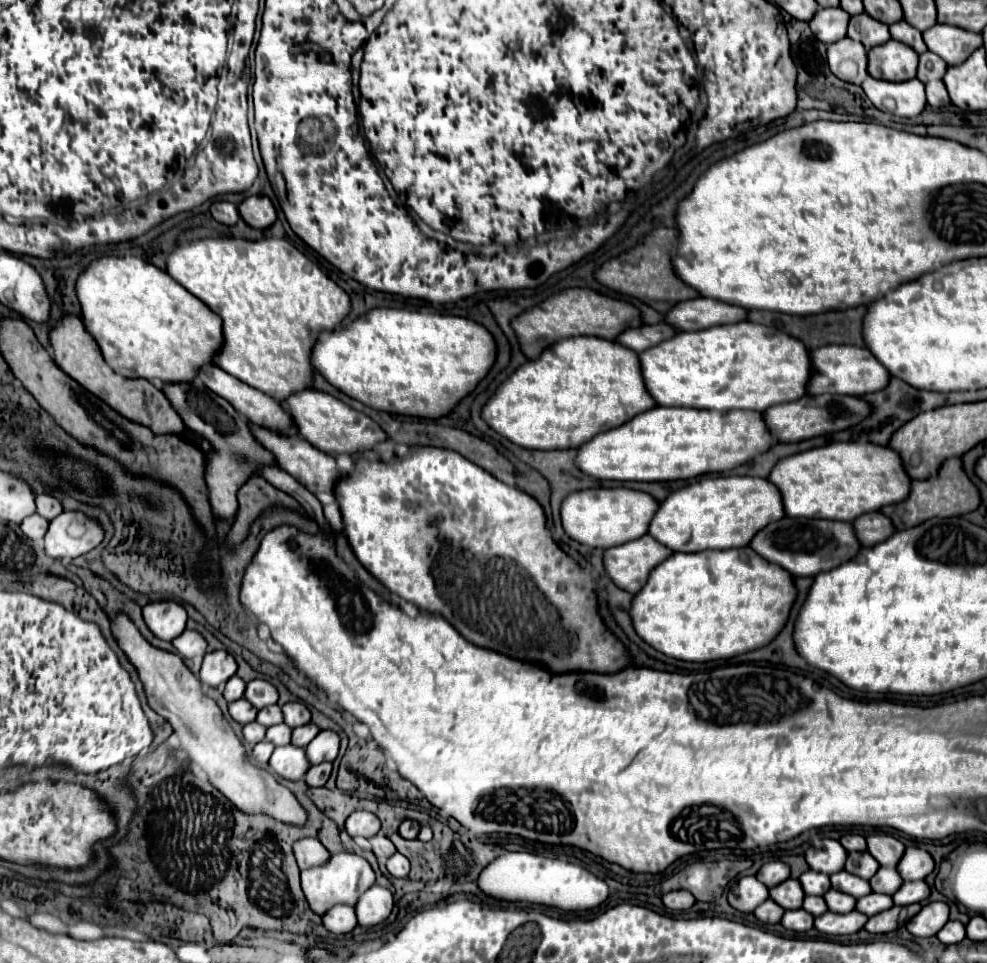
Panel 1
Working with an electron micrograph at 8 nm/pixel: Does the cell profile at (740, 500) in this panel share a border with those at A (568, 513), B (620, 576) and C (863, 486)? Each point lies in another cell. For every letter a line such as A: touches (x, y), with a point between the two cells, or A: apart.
A: touches (652, 517)
B: touches (659, 542)
C: touches (779, 494)

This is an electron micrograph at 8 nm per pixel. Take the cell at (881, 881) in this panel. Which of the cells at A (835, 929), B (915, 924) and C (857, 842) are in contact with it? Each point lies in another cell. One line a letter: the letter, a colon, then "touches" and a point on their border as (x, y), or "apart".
A: apart
B: apart
C: apart

